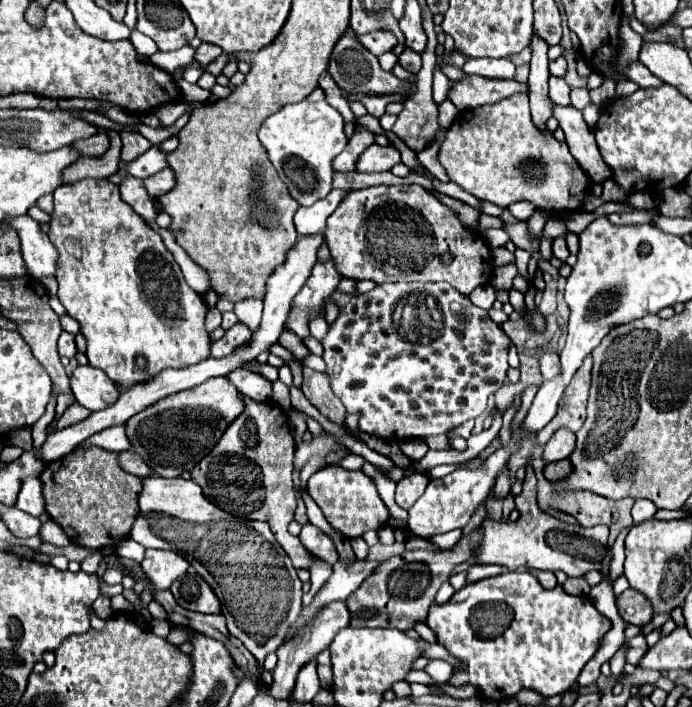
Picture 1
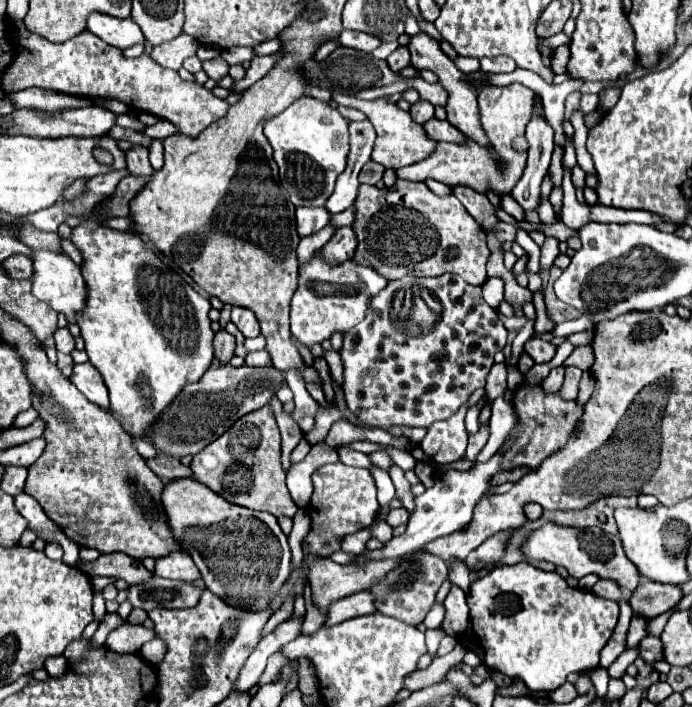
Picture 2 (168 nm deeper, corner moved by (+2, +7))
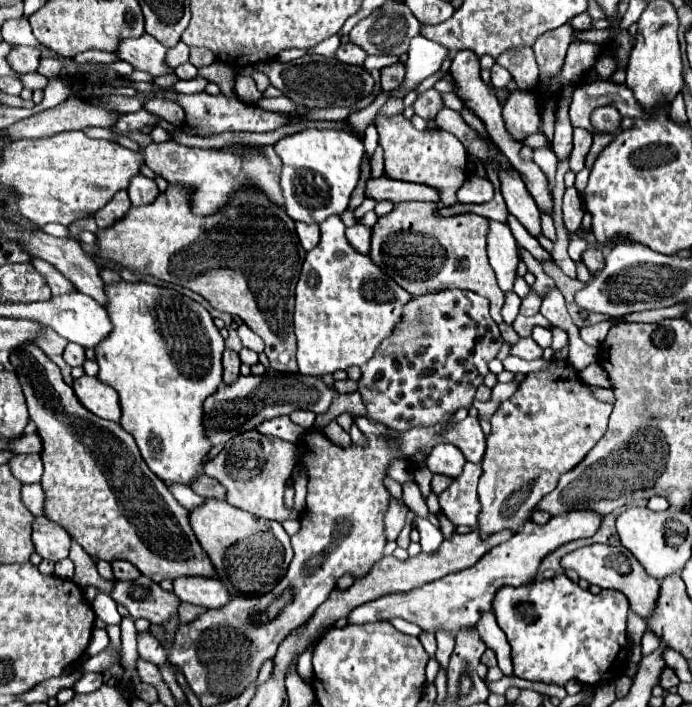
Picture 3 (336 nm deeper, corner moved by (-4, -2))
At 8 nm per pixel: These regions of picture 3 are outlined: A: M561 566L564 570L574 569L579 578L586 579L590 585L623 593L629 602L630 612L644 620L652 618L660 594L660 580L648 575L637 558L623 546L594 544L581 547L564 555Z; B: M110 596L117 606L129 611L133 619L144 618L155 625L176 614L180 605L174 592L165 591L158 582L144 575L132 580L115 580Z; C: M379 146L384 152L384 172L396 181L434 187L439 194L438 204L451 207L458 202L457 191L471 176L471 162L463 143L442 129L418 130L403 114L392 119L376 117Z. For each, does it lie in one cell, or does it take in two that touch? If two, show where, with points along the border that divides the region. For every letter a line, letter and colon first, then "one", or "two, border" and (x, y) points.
A: one
B: one
C: one

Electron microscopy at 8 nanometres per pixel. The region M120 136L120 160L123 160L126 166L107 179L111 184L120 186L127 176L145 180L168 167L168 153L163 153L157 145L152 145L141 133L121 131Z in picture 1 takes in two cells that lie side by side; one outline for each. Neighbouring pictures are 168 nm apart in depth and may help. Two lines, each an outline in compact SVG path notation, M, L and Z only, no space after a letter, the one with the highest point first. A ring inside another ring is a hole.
M121 131L120 136L122 140L120 160L123 160L125 164L134 161L136 157L140 157L151 149L150 141L139 132Z
M152 145L151 149L140 155L140 157L136 157L134 161L127 163L123 170L115 172L107 181L120 186L120 183L127 176L145 180L147 177L151 177L151 175L168 167L167 156L168 153L163 153L157 148L157 145Z

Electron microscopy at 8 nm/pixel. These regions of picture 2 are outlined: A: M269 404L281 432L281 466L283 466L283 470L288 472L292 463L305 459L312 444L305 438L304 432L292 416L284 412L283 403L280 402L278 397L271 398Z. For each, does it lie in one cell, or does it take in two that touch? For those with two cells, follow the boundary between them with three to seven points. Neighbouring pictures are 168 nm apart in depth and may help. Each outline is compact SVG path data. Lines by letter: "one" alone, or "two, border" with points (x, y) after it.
A: two, border (303, 435), (289, 454), (289, 459), (292, 462)

